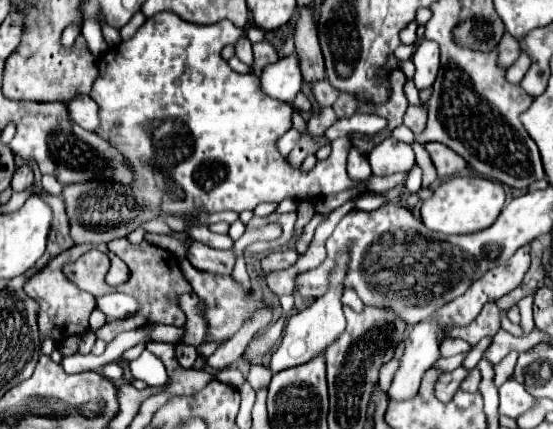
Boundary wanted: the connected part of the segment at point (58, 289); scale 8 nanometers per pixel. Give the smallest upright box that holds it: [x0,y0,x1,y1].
[27,243,95,343]

